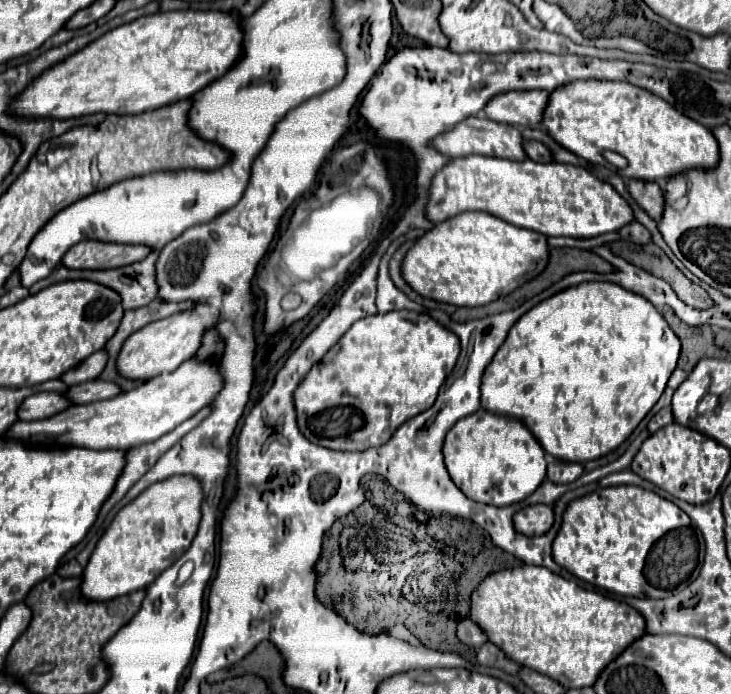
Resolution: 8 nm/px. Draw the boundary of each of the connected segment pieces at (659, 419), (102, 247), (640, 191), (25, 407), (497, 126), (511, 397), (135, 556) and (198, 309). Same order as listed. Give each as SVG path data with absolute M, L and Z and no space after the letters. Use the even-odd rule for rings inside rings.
M664 407L664 409L660 409L660 411L650 419L648 431L654 433L654 431L658 431L660 427L664 427L664 425L668 425L668 423L672 423L672 421L674 421L674 419L672 419L672 409L670 409L670 407Z
M82 241L68 249L62 265L68 269L118 269L142 261L150 253L144 245L116 245Z
M632 179L628 183L628 193L654 221L660 221L660 213L664 211L664 193L658 183Z
M36 393L22 401L22 405L18 407L18 419L20 421L46 419L60 413L60 409L66 407L70 407L70 401L64 401L62 393Z
M468 117L464 121L460 121L458 125L454 125L450 131L440 133L438 137L432 139L430 143L436 151L440 151L442 155L448 157L462 157L462 155L492 155L492 157L500 157L500 159L512 159L512 161L522 161L526 159L526 153L522 149L522 135L520 131L516 131L514 125L506 125L506 123L498 123L492 121L488 117Z
M580 283L580 285L572 285L548 299L544 299L542 303L538 303L536 307L532 307L528 313L524 313L508 331L506 341L502 343L502 347L496 351L492 363L488 363L484 375L482 375L482 397L480 397L480 407L484 411L496 413L496 415L508 415L514 419L520 419L526 427L530 427L530 431L536 435L538 443L542 445L542 449L546 453L550 453L556 459L562 461L574 461L574 463L586 463L590 459L598 459L610 451L614 451L636 427L638 423L646 417L646 413L656 405L656 401L660 399L668 377L672 375L676 361L680 355L680 339L674 335L674 331L668 327L668 323L664 321L664 317L658 313L658 309L650 303L644 301L644 297L622 289L616 283Z
M180 475L150 485L134 501L124 505L98 539L82 571L82 597L88 597L88 601L108 601L146 589L192 543L202 517L202 499L200 483L194 477Z
M196 305L194 311L178 313L178 315L166 317L162 321L154 321L142 329L138 329L136 333L132 333L124 341L124 345L116 357L116 371L124 379L148 381L148 379L154 379L162 373L170 373L170 371L178 369L180 363L184 363L186 359L190 359L198 351L200 341L202 341L202 333L206 329L212 329L216 319L218 319L216 307Z

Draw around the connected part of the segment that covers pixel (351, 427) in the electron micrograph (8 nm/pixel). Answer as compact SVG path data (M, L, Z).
M390 311L356 321L344 337L308 371L294 393L298 429L320 447L338 451L366 451L380 447L410 417L426 411L436 401L438 389L454 369L460 355L458 337L436 323L430 315L414 311Z

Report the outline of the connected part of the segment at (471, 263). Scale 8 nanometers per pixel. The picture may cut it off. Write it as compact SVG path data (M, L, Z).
M466 211L436 223L408 249L402 279L422 297L456 307L480 307L544 271L548 263L546 237L514 227L494 215Z

